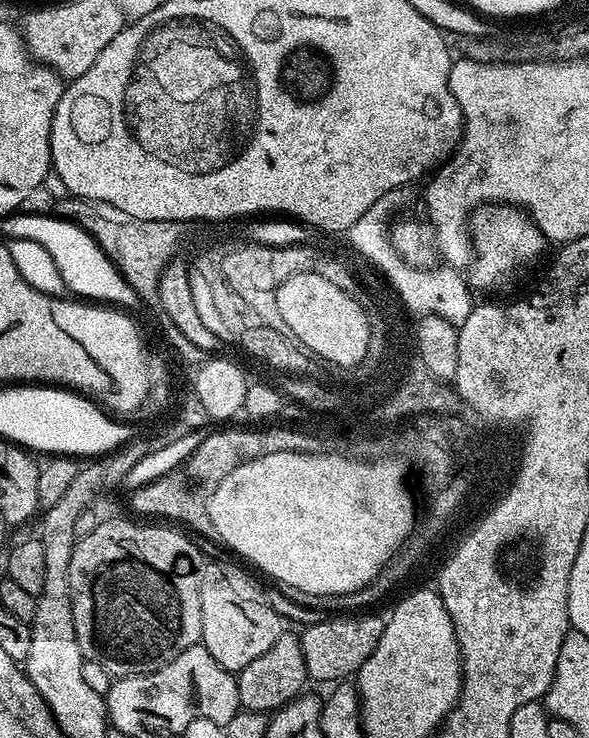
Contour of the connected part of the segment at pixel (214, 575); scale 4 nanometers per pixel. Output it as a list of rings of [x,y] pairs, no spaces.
[[[209,563],[200,587],[202,602],[201,641],[206,651],[226,671],[239,674],[254,658],[266,654],[286,628],[276,608],[264,597],[264,592],[236,564]]]

